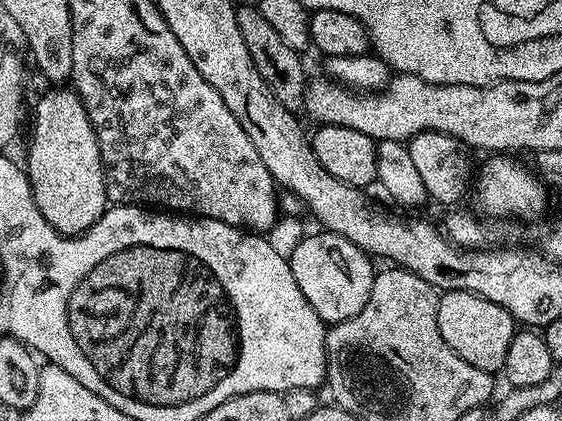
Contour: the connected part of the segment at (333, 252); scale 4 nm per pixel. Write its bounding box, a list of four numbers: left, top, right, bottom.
[288,230,376,325]

